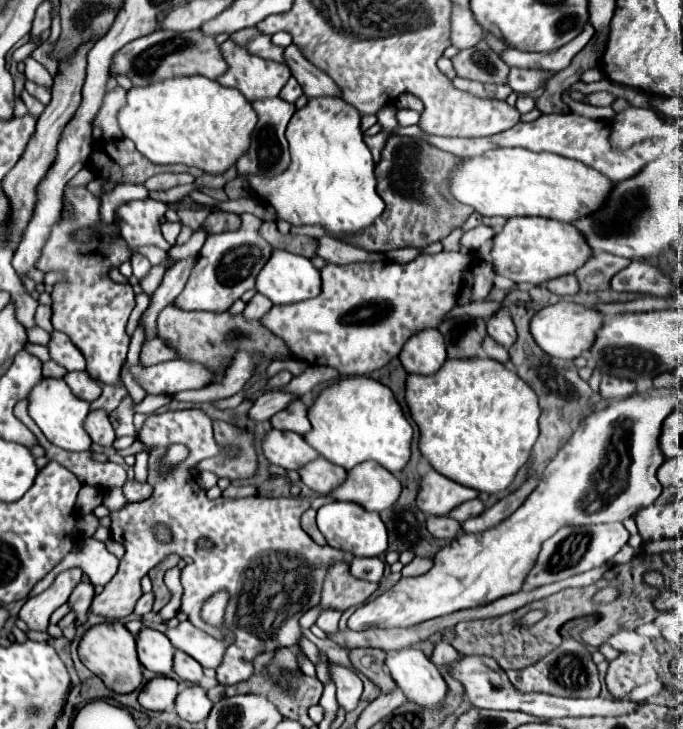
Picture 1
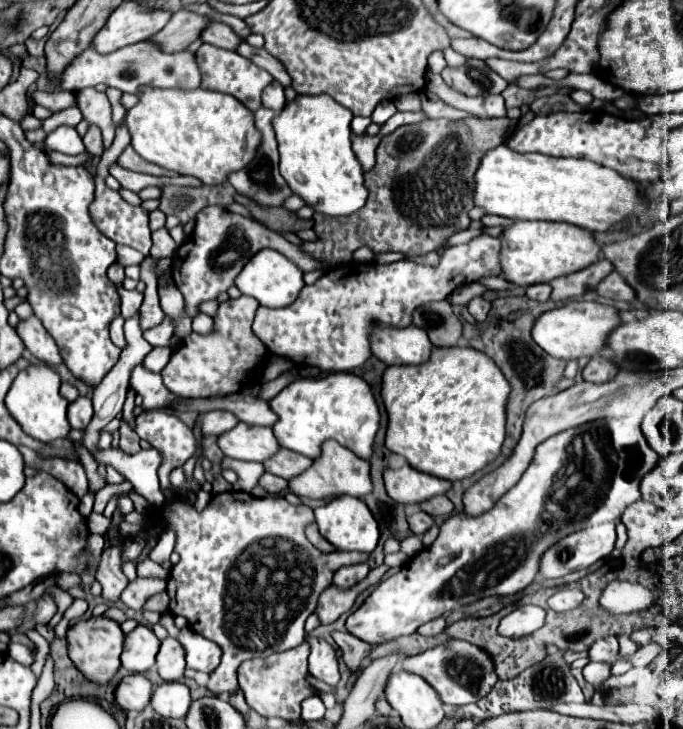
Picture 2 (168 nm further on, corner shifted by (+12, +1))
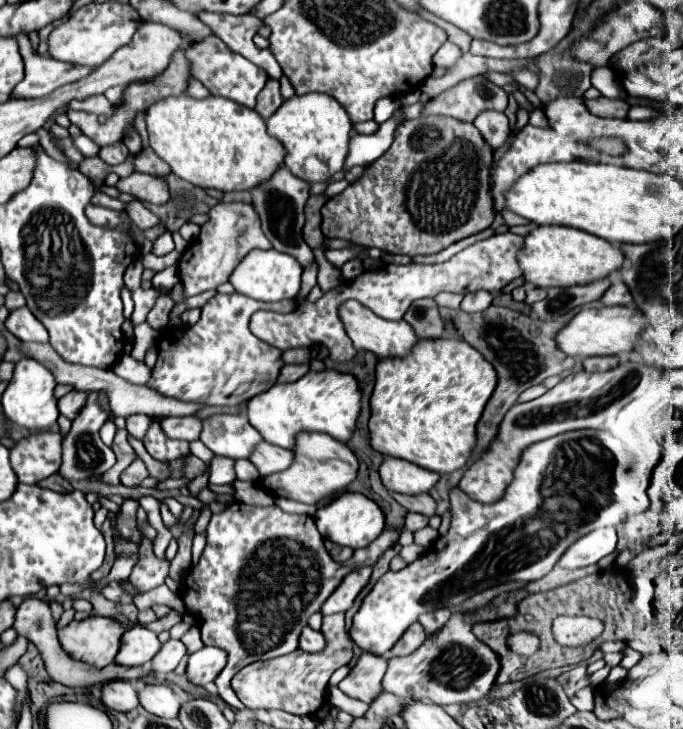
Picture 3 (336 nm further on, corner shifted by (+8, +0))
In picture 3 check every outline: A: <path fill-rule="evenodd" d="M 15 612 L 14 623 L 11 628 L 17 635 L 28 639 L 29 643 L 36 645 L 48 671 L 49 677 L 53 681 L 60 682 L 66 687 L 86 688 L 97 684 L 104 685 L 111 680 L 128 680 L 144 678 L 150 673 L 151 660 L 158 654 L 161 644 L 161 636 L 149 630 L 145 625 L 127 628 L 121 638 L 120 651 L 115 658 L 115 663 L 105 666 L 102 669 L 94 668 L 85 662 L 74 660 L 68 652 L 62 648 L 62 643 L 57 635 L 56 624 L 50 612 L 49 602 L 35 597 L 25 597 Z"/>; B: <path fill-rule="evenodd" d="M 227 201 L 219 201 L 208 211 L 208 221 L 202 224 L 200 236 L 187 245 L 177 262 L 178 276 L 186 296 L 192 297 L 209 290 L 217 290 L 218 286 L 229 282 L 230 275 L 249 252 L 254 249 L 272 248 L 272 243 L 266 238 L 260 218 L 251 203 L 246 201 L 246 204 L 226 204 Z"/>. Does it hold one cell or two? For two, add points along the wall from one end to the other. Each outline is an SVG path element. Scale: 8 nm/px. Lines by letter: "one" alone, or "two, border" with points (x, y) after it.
A: two, border (115, 663), (126, 666), (148, 666)
B: one

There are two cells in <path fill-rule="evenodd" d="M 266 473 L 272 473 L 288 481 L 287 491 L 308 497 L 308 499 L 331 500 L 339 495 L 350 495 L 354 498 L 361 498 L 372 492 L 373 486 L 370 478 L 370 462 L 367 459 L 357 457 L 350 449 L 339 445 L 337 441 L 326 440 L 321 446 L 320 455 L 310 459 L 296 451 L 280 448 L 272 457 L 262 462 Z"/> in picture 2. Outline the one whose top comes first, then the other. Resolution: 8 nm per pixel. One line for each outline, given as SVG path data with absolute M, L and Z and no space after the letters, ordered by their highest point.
M326 440L321 446L320 455L313 459L312 466L297 477L288 481L287 491L308 497L308 499L331 500L339 495L350 495L354 498L361 498L372 492L373 486L370 478L370 462L367 459L357 457L350 449L339 445L337 441Z
M280 448L272 457L262 462L266 473L272 473L278 477L289 481L292 477L297 477L300 473L308 470L312 466L312 459L296 453L296 451Z

